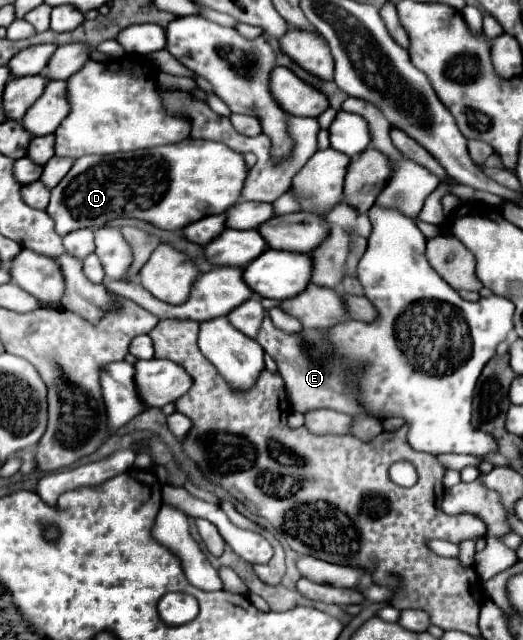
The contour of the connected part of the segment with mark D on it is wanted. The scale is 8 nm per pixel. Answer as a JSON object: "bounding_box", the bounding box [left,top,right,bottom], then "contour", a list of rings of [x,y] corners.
{"bounding_box":[47,139,247,237],"contour":[[[183,139],[175,145],[161,145],[151,149],[137,149],[129,153],[113,153],[113,155],[85,155],[75,161],[71,171],[63,177],[63,181],[51,189],[51,201],[47,207],[47,213],[55,221],[55,231],[63,237],[75,229],[83,227],[103,227],[111,219],[135,217],[153,223],[159,229],[177,231],[187,227],[189,223],[195,223],[209,215],[225,213],[229,207],[233,207],[239,197],[241,189],[247,179],[247,165],[243,161],[243,155],[237,151],[231,151],[227,145],[217,141],[205,141],[205,139]]]}

